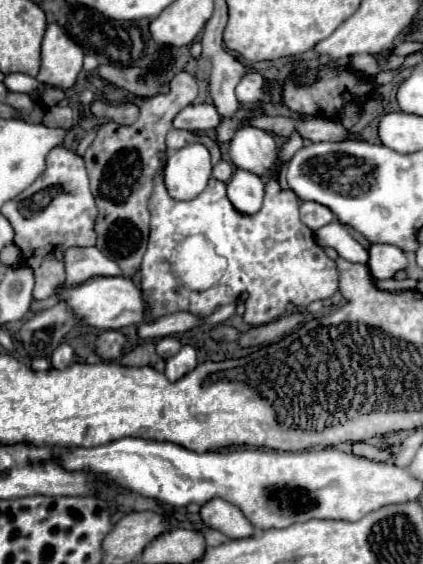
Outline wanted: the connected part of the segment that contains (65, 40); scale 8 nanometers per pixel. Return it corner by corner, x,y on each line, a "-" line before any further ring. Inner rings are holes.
51,23
41,45
41,69
37,81
43,85
69,89
83,69
83,49
71,41
59,25

